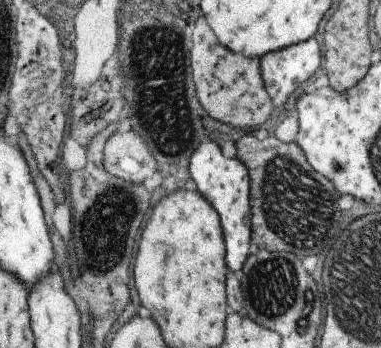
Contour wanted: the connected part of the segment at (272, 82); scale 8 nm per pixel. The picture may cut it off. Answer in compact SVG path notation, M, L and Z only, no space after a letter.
M314 38L287 46L260 58L260 75L273 108L283 105L294 89L322 64Z

